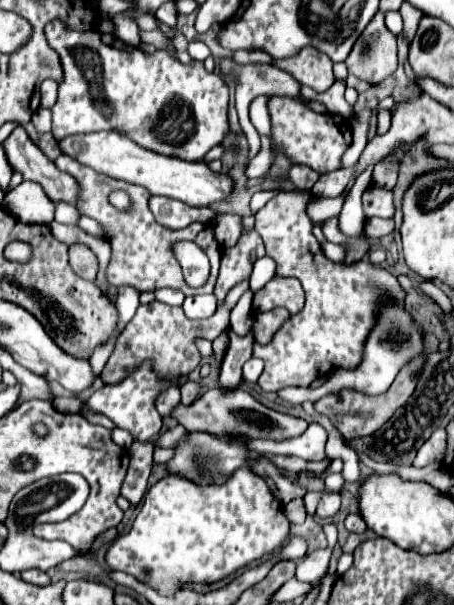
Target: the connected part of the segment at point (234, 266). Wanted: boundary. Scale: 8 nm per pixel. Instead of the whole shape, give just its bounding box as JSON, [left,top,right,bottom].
[215,217,265,303]

